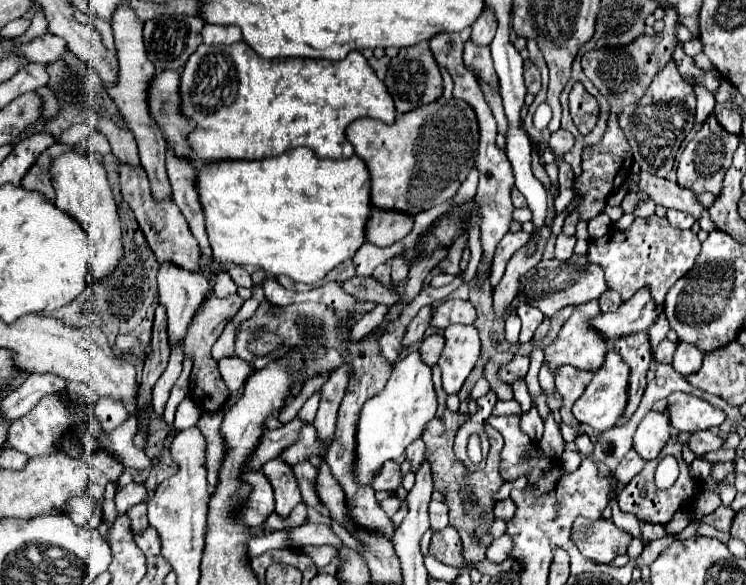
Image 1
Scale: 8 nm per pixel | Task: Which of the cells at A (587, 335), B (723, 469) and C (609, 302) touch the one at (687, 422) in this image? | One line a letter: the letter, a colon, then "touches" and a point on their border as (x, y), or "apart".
A: apart
B: apart
C: apart

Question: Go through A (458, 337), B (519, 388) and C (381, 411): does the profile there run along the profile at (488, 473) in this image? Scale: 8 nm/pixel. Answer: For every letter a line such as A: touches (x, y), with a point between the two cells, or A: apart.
A: touches (441, 379)
B: apart
C: touches (436, 399)

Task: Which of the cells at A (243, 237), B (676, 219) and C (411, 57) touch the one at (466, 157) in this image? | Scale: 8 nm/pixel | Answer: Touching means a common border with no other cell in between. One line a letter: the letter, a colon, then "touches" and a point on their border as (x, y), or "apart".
A: touches (369, 176)
B: apart
C: touches (418, 106)

